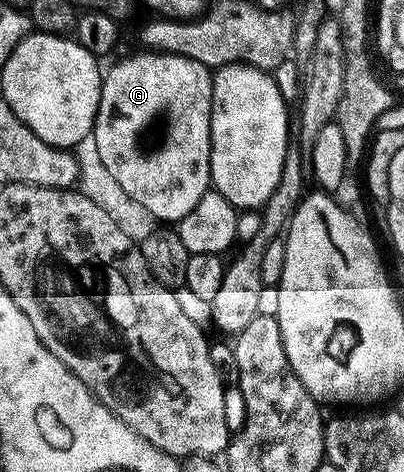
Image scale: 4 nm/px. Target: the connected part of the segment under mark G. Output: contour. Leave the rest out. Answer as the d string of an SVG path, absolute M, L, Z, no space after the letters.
M143 51L136 53L133 57L124 57L112 70L105 72L100 87L100 106L96 123L92 127L92 140L98 143L98 155L102 155L102 163L106 163L106 171L118 179L122 191L130 195L130 199L138 199L146 211L155 217L157 222L172 221L178 223L190 211L194 211L198 199L202 199L204 193L209 192L212 183L212 172L210 171L210 151L212 150L212 136L210 135L210 123L212 122L212 73L208 66L198 63L194 59L179 57L173 53L158 53L155 51Z

